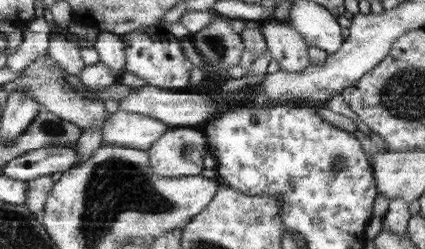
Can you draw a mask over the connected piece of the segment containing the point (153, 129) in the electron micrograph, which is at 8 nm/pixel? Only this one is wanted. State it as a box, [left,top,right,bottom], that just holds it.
[102,110,168,151]

